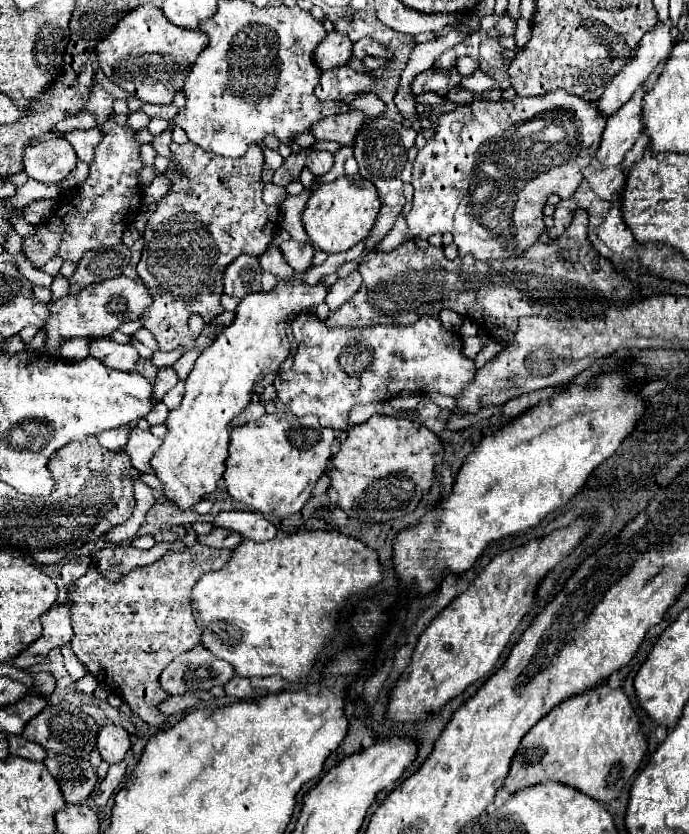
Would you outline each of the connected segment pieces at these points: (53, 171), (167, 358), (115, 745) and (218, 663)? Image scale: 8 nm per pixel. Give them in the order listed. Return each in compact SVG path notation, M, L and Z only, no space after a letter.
M65 138L41 140L23 154L23 170L43 184L59 184L77 164L75 150Z
M155 352L151 358L151 364L155 368L163 368L163 366L171 366L175 360L179 360L183 356L183 352Z
M113 724L99 728L97 750L105 762L109 764L121 762L129 748L131 748L131 740L129 740L127 730L123 730L121 726L113 726Z
M197 644L193 650L177 656L159 676L167 694L187 694L225 686L235 676L231 664L211 656L207 648Z

